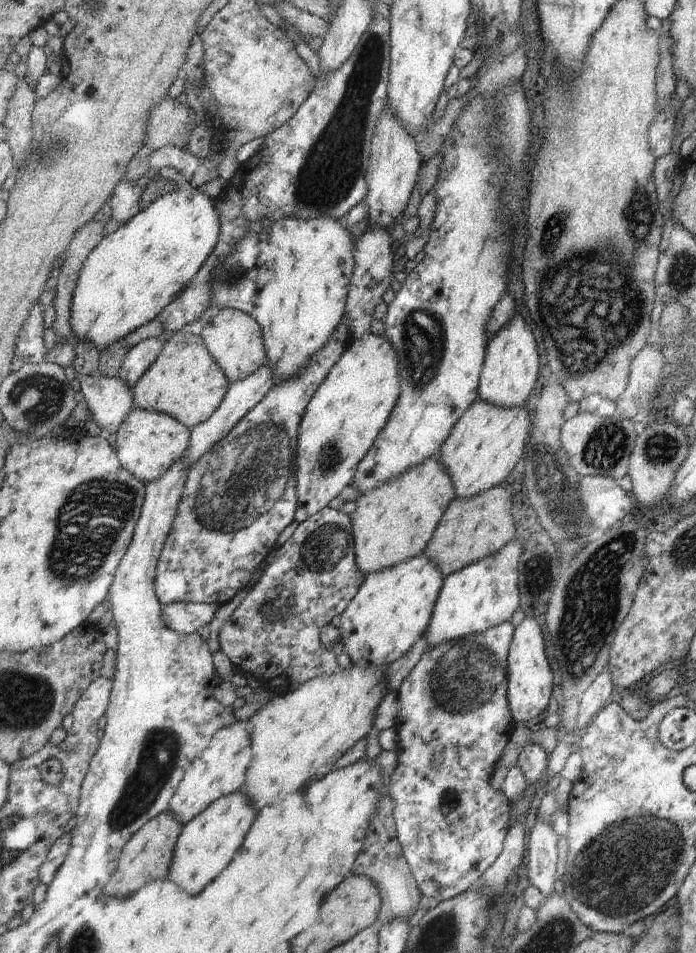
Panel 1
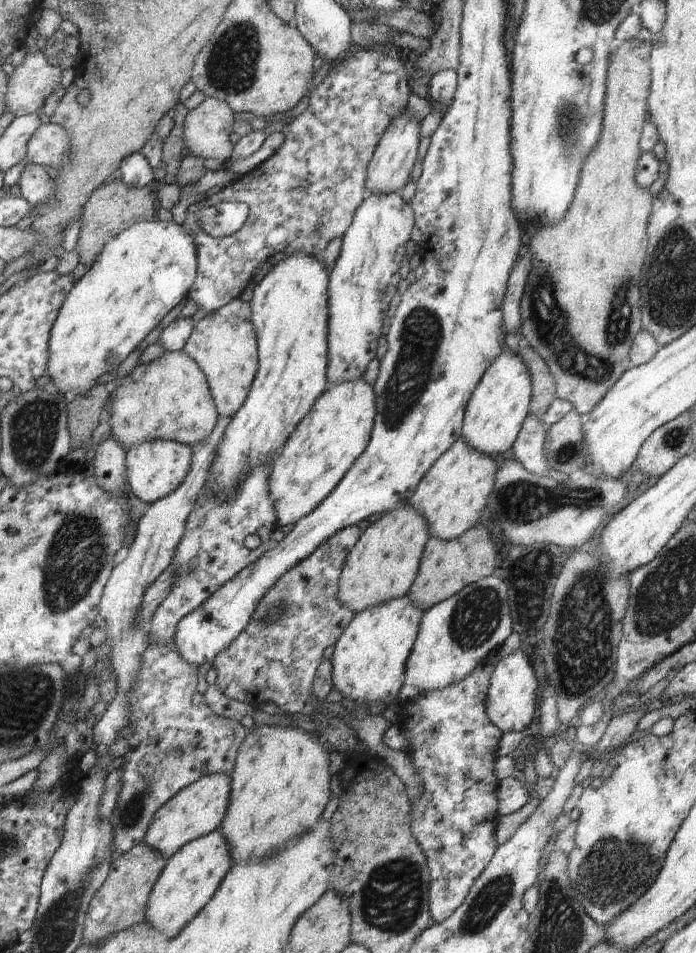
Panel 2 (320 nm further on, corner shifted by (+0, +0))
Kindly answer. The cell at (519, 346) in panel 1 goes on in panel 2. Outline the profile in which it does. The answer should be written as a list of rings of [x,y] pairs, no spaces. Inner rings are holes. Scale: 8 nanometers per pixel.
[[[504,345],[498,358],[486,368],[480,384],[468,400],[463,420],[461,436],[470,448],[496,457],[513,448],[516,438],[522,431],[524,420],[530,415],[532,400],[532,378],[516,350],[508,350]]]

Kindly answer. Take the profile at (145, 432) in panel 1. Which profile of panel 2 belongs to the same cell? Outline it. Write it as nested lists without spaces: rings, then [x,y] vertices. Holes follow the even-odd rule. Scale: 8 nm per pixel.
[[[146,440],[125,451],[126,478],[130,490],[148,505],[169,496],[184,482],[192,462],[192,450],[186,444],[172,440]]]

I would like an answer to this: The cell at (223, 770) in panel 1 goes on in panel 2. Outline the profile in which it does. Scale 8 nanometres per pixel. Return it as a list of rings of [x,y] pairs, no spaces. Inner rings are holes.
[[[222,772],[203,775],[186,788],[180,789],[154,814],[142,842],[165,860],[170,859],[186,844],[219,829],[226,817],[230,792],[230,775]]]

